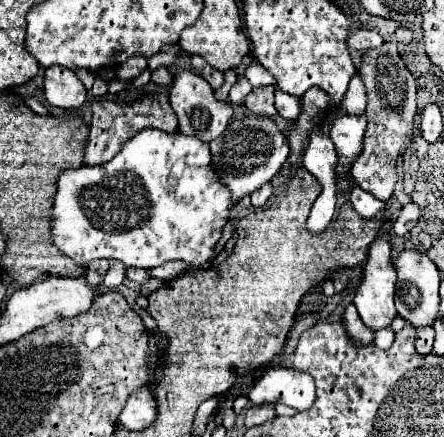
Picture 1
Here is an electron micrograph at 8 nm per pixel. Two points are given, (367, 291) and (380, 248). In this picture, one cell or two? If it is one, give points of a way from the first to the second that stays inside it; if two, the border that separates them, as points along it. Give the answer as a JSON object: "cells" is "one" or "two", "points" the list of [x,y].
{"cells":"one","points":[[372,270]]}

